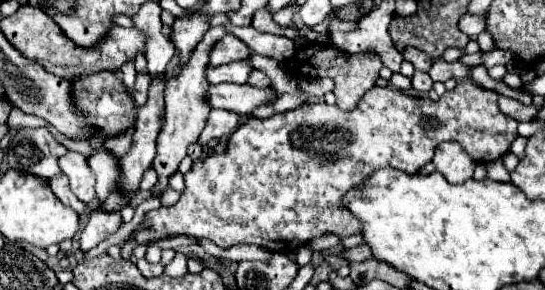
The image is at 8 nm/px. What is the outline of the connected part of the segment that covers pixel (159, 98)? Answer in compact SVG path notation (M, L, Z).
M155 81L149 87L149 101L145 103L145 107L139 107L139 111L137 111L133 145L121 157L121 171L123 171L123 187L121 187L121 193L111 195L111 199L107 201L107 205L99 205L101 209L107 209L107 211L119 211L119 209L123 209L129 203L129 199L133 197L133 193L139 189L139 181L141 181L143 171L151 167L153 157L155 157L155 141L157 141L157 135L159 135L159 129L161 129L159 127L159 117L165 113L165 107L163 107L163 87L165 87L165 81Z

